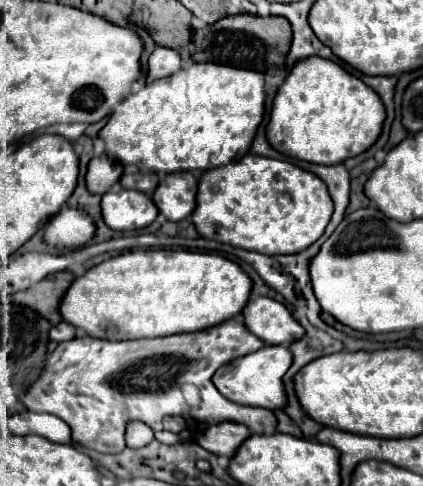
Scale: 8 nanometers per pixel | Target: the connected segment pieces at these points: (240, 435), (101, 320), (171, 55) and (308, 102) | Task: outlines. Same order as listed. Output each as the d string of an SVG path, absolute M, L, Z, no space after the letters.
M226 421L220 425L208 427L202 435L198 435L196 441L200 447L204 447L214 455L232 457L248 437L250 437L250 431L242 423Z
M140 249L112 257L78 277L66 291L60 313L80 331L108 341L164 337L204 331L240 315L250 293L252 279L222 255Z
M156 47L156 51L148 59L148 75L154 79L168 77L180 69L182 69L180 55L168 47Z
M308 57L294 65L278 89L266 137L286 157L318 165L338 165L368 151L378 141L384 121L386 109L374 89L334 61Z

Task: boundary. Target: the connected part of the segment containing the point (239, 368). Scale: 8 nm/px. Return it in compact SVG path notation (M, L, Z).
M284 345L276 347L262 347L256 353L250 353L246 357L240 357L238 361L232 361L230 365L224 365L214 375L216 389L230 401L238 405L250 405L250 407L264 407L270 411L284 409L288 405L286 389L284 389L284 375L292 367L290 349Z

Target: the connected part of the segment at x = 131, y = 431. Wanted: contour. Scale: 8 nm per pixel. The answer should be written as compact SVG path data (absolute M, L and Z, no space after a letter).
M130 421L126 425L126 445L142 447L144 443L150 443L150 439L154 439L154 431L142 421Z

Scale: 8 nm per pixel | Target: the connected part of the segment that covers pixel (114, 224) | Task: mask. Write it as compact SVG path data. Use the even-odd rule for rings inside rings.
M116 189L102 195L104 223L114 231L134 231L148 227L158 215L154 201L132 189Z

